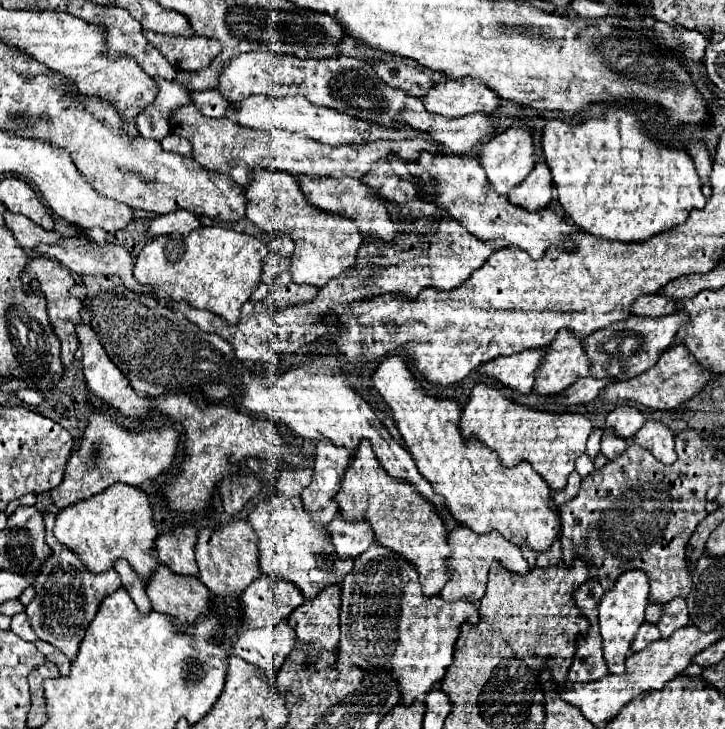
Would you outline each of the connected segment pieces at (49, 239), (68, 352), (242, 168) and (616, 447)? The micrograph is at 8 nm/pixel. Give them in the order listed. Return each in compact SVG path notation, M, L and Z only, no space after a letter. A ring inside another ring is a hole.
M5 212L5 224L15 234L17 242L25 250L33 250L39 244L55 244L63 240L63 236L57 230L43 230L41 226L35 226L27 216Z
M31 258L21 274L21 280L27 284L31 278L39 280L41 284L41 292L45 294L45 300L47 300L47 312L49 312L49 320L51 320L51 326L55 328L59 340L61 340L61 362L63 362L63 368L67 370L73 362L75 362L75 350L79 346L77 342L77 336L75 336L75 326L81 322L81 302L77 298L73 298L69 294L69 290L75 286L75 280L71 276L71 272L63 266L59 266L59 262L55 262L53 258Z
M193 104L183 106L171 114L171 134L183 136L193 144L193 160L197 160L203 168L219 174L227 174L235 184L245 186L253 168L271 168L285 170L297 176L321 178L321 176L353 176L363 178L363 174L373 166L379 158L389 152L395 152L407 161L418 159L422 151L435 152L435 146L423 139L375 140L363 146L337 146L331 148L327 144L315 142L303 134L283 132L283 130L255 130L247 126L237 126L227 116L207 118Z
M603 430L603 438L601 438L601 452L607 456L607 460L619 456L625 448L627 448L627 440L619 438L619 434L613 434L615 430Z

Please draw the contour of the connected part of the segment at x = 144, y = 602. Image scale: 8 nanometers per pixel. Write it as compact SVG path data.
M121 558L115 560L113 568L119 572L121 582L123 582L123 588L127 588L127 592L129 592L129 596L133 598L133 602L137 604L137 608L139 608L143 614L147 614L147 612L151 610L151 602L149 602L149 598L147 598L147 594L145 594L145 584L143 584L143 580L135 574L135 570L131 570L129 562L123 562Z

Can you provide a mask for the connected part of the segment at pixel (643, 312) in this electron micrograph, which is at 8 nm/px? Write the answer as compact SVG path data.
M643 294L635 300L631 312L639 316L663 316L663 314L673 314L675 306L677 300L663 298L663 294Z

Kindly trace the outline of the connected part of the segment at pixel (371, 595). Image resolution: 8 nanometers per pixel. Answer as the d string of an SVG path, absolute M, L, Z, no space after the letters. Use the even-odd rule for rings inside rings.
M373 542L367 552L363 552L355 564L351 574L341 584L341 642L339 648L351 656L351 662L363 670L385 670L395 674L401 688L401 704L411 704L415 700L423 700L425 694L445 676L445 670L453 662L453 646L459 638L461 624L479 622L477 606L467 600L447 602L441 596L425 596L421 594L419 572L401 554L379 546Z

